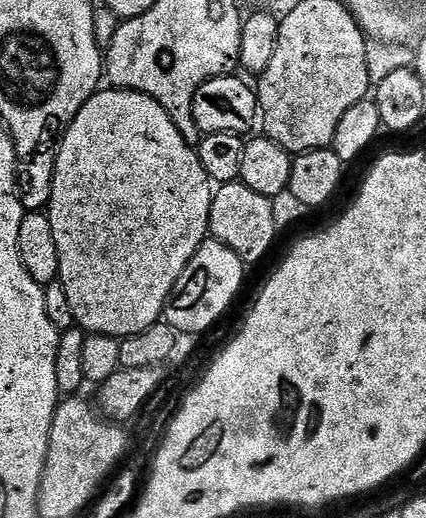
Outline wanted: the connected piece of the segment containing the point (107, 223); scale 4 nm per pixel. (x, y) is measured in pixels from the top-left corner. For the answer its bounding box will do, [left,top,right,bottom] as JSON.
[48,88,214,340]

